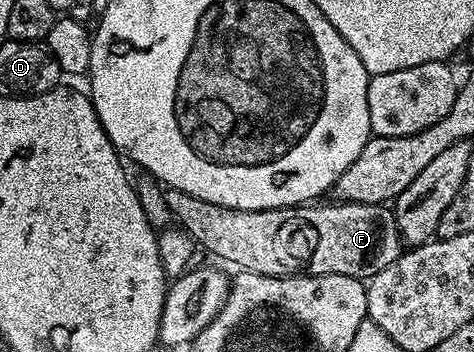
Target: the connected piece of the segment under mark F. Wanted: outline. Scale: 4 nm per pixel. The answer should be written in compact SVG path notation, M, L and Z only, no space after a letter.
M166 190L166 203L174 217L174 220L180 225L180 228L196 242L203 250L207 249L211 254L239 267L237 269L249 272L255 272L263 276L297 276L297 275L348 275L354 279L370 280L372 275L376 275L381 269L385 269L389 265L393 265L393 261L397 261L401 254L401 240L399 230L395 224L394 214L386 206L377 203L340 203L338 201L330 201L325 205L317 203L314 205L304 205L300 208L283 208L282 210L263 210L263 211L233 211L225 209L219 205L213 205L212 202L201 201L200 198L192 197L181 190Z

